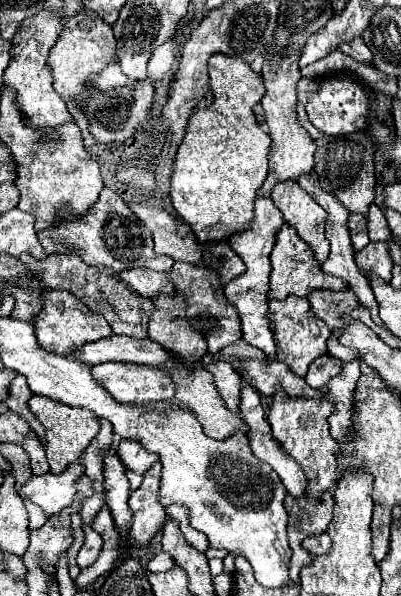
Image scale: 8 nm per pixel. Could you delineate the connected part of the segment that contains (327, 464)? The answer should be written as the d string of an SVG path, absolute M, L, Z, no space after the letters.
M276 392L270 404L270 414L268 422L272 426L272 436L278 440L282 450L294 458L300 464L300 470L306 474L306 490L304 498L320 498L324 490L328 490L336 478L338 478L338 468L336 468L336 452L338 452L338 442L330 436L328 432L328 422L326 418L334 412L334 404L326 398L322 400L308 400L308 398L288 398L284 392Z

